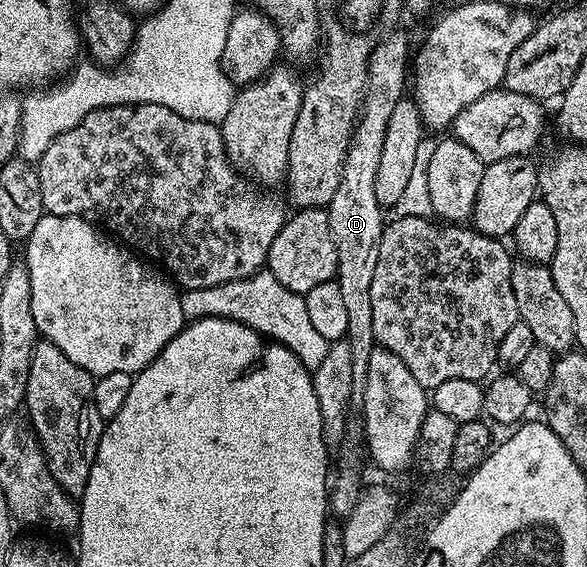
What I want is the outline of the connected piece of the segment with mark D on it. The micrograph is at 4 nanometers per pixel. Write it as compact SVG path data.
M399 32L388 33L369 59L367 85L363 88L363 107L359 111L359 120L355 123L351 146L347 148L345 163L341 171L341 183L337 185L337 195L333 195L331 202L325 206L329 215L329 227L337 243L339 259L337 282L349 319L345 340L350 346L352 358L351 404L357 409L362 408L364 403L369 358L377 347L373 335L373 303L369 303L369 287L373 287L373 271L377 267L377 255L381 247L385 209L384 206L377 203L377 195L373 192L373 182L377 179L377 166L381 164L381 147L385 144L385 127L389 127L389 119L397 103L404 100L403 87L406 83L408 86L409 83L407 37Z

